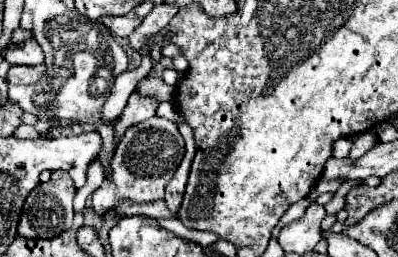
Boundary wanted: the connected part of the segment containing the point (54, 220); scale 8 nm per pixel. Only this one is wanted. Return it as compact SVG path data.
M52 171L52 177L48 183L40 183L26 199L22 215L20 215L20 223L18 223L18 235L22 237L30 237L30 239L50 239L60 235L62 231L72 227L72 217L74 217L74 209L72 209L72 201L74 201L76 189L74 183L70 179L70 175L66 175L66 171Z

